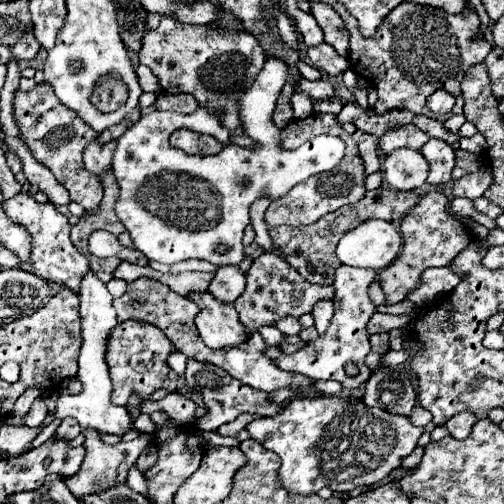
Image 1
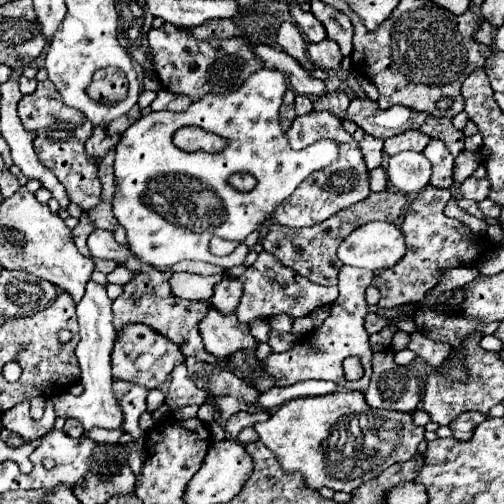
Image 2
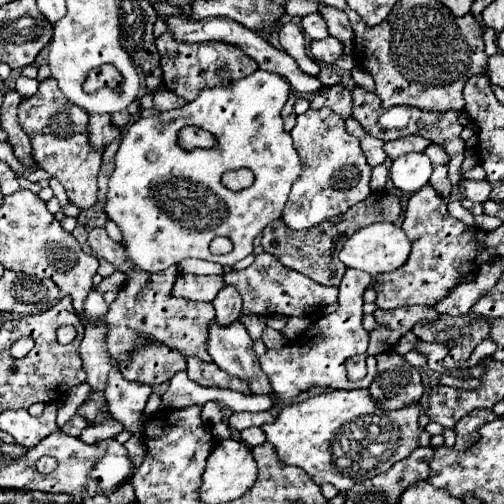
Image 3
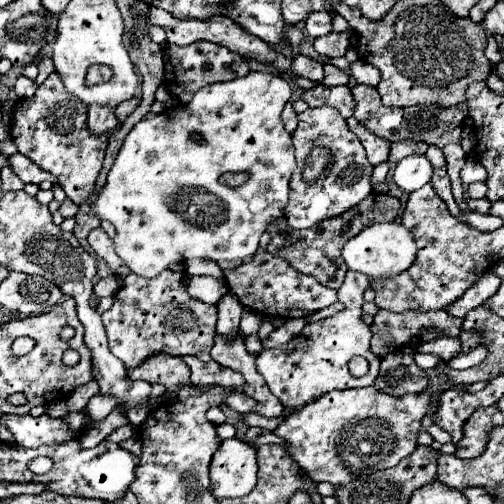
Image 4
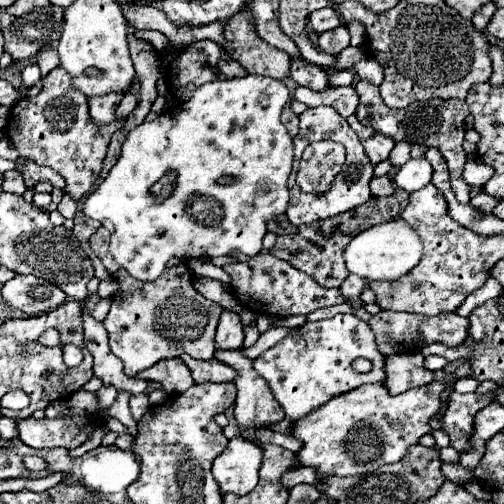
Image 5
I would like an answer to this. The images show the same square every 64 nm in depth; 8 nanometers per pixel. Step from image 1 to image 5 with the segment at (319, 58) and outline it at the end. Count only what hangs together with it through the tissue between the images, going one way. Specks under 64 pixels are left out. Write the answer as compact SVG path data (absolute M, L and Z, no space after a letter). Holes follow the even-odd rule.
M338 26L338 28L318 36L318 48L322 52L328 52L328 54L334 54L334 56L338 52L342 52L348 44L350 44L350 34L348 34L346 26Z

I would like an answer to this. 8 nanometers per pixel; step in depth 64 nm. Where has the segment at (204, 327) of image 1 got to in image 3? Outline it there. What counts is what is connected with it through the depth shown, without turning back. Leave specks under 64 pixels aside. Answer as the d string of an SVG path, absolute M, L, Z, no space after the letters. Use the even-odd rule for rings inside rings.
M216 320L208 324L208 354L218 368L244 380L254 394L272 392L268 376L264 376L252 350L252 338L240 320L228 326L216 324Z

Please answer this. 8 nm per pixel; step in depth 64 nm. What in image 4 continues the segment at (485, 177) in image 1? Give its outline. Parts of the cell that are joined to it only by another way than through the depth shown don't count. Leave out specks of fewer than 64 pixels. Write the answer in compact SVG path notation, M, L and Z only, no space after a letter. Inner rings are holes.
M472 182L466 186L466 192L468 192L468 198L484 198L486 192L488 192L488 186L486 182Z

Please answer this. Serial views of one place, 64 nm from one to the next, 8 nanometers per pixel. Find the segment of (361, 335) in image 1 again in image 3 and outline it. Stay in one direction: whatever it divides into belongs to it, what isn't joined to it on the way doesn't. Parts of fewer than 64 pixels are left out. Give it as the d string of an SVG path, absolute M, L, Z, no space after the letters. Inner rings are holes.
M348 268L344 272L344 278L340 282L340 296L338 296L338 308L336 312L322 316L316 324L312 324L300 338L294 342L288 342L282 350L268 350L264 356L260 356L260 366L268 374L272 390L280 396L282 402L290 402L300 392L310 388L312 384L328 386L328 388L340 388L340 390L352 390L352 388L368 388L374 374L376 374L376 360L372 356L366 356L368 376L350 382L346 378L344 362L350 356L366 354L368 348L368 332L362 328L362 294L372 284L372 276L368 272L352 270Z

